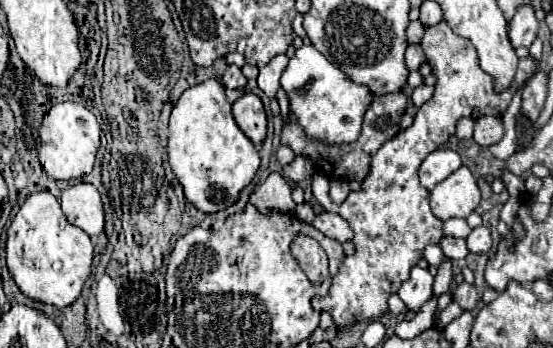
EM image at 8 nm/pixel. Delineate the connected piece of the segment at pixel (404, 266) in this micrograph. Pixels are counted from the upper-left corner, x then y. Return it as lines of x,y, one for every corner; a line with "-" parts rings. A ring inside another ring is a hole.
445,20
425,28
421,48
431,66
431,72
437,78
433,98
419,108
411,128
387,140
377,150
371,160
371,172
361,182
361,190
351,192
345,202
335,210
349,222
355,232
355,254
345,258
339,268
339,274
335,276
335,282
331,284
329,294
321,298
315,306
333,316
337,330
345,330
359,322
385,314
389,310
387,298
399,290
403,280
409,278
409,270
423,256
425,246
441,242
443,222
431,212
429,190
419,184
417,176
423,158
455,134
457,120
465,116
477,120
485,114
501,118
509,108
513,94
537,68
533,56
519,58
515,90
503,90
499,94
495,92
493,76
481,70
479,56
471,42
451,32

